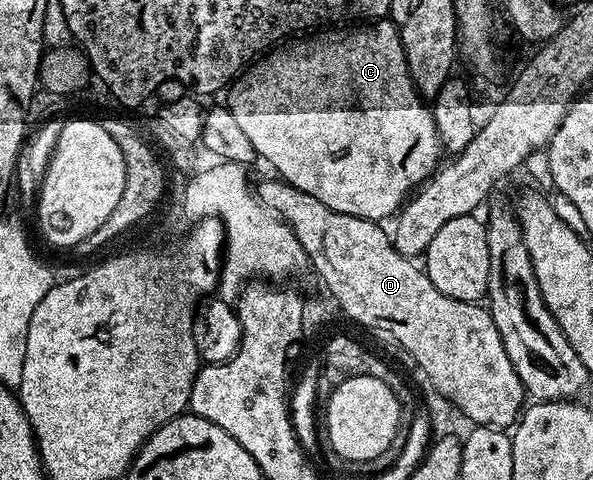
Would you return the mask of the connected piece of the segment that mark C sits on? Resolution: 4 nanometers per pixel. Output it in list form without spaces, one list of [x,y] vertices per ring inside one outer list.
[[[385,17],[369,22],[367,25],[349,27],[352,27],[349,31],[320,29],[315,33],[293,38],[291,41],[269,50],[263,57],[257,58],[231,84],[230,90],[227,92],[229,95],[226,106],[232,111],[235,120],[238,121],[239,128],[246,133],[247,140],[256,150],[257,156],[261,160],[264,158],[276,170],[273,172],[285,183],[289,183],[291,187],[302,189],[302,193],[310,193],[310,197],[318,197],[318,201],[322,201],[322,205],[326,205],[338,213],[346,213],[350,217],[384,221],[387,215],[389,217],[395,216],[409,196],[437,170],[438,164],[441,162],[442,148],[434,125],[432,108],[425,102],[420,92],[412,86],[412,78],[408,72],[406,57],[396,24],[392,22],[391,18]]]

